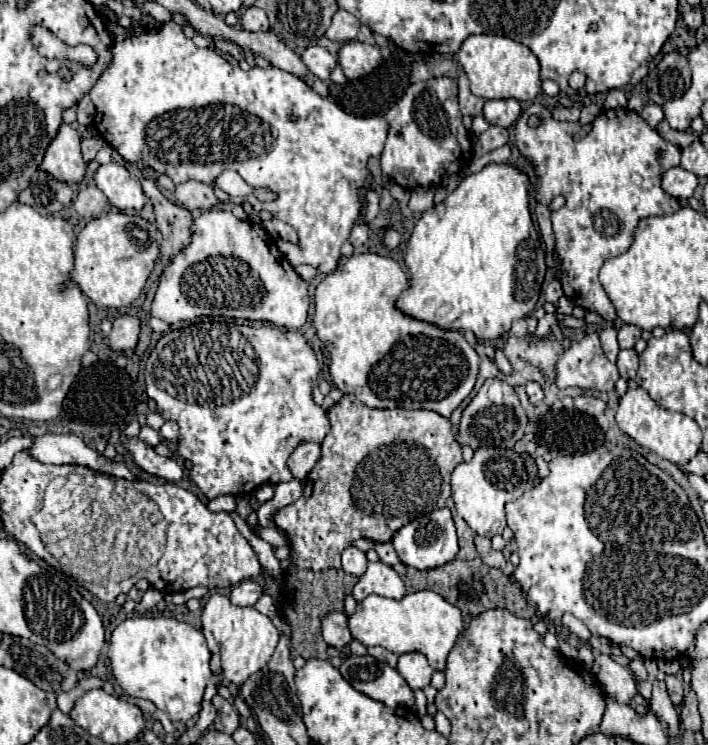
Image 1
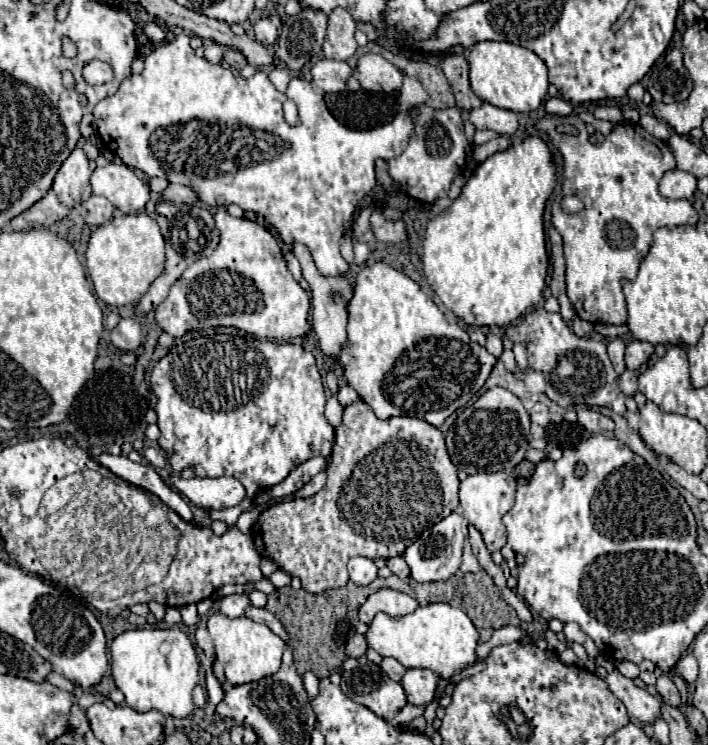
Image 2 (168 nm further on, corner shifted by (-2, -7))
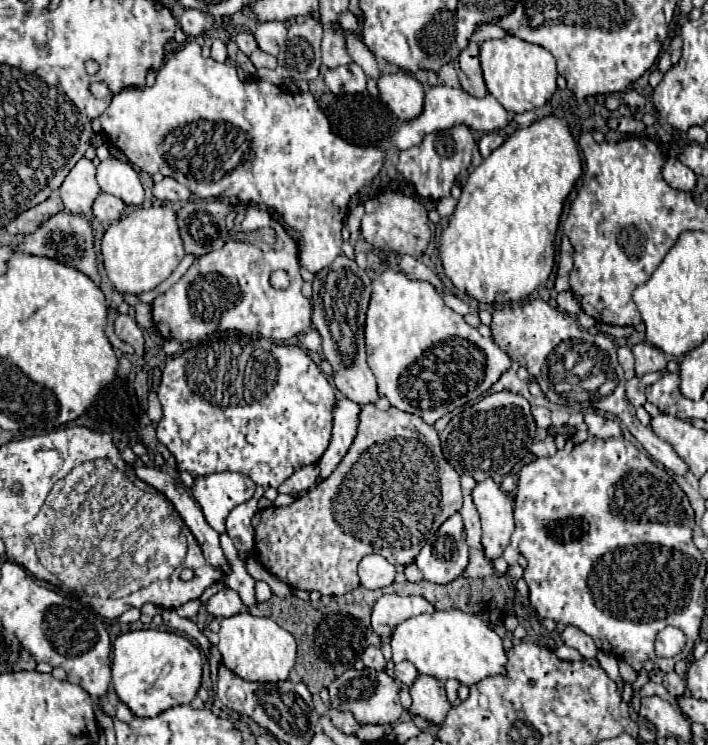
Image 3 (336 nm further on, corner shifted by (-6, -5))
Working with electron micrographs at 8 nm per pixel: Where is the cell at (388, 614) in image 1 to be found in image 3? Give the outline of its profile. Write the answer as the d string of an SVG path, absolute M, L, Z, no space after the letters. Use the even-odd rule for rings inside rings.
M436 610L434 614L418 614L400 622L392 636L392 662L408 660L420 674L434 676L438 680L454 678L466 686L480 682L492 674L504 674L506 654L500 636L478 616L462 610Z

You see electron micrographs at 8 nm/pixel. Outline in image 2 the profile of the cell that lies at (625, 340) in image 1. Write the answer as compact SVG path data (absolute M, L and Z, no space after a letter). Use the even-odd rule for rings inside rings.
M632 340L626 344L626 366L628 370L636 372L644 362L650 360L650 356L654 354L654 346L650 342L640 342L640 340Z

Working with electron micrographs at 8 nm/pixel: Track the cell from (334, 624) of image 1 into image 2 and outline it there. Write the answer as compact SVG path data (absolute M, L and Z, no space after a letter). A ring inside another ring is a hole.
M354 634L348 640L348 644L346 644L346 654L350 658L362 658L366 654L366 650L368 650L368 644L366 644L366 640L364 640L362 634Z

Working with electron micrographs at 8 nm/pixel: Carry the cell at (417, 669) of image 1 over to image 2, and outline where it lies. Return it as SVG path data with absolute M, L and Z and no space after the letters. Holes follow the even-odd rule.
M412 668L406 672L402 680L402 688L408 696L408 702L414 706L426 706L434 700L436 692L436 676L430 670L422 668Z

